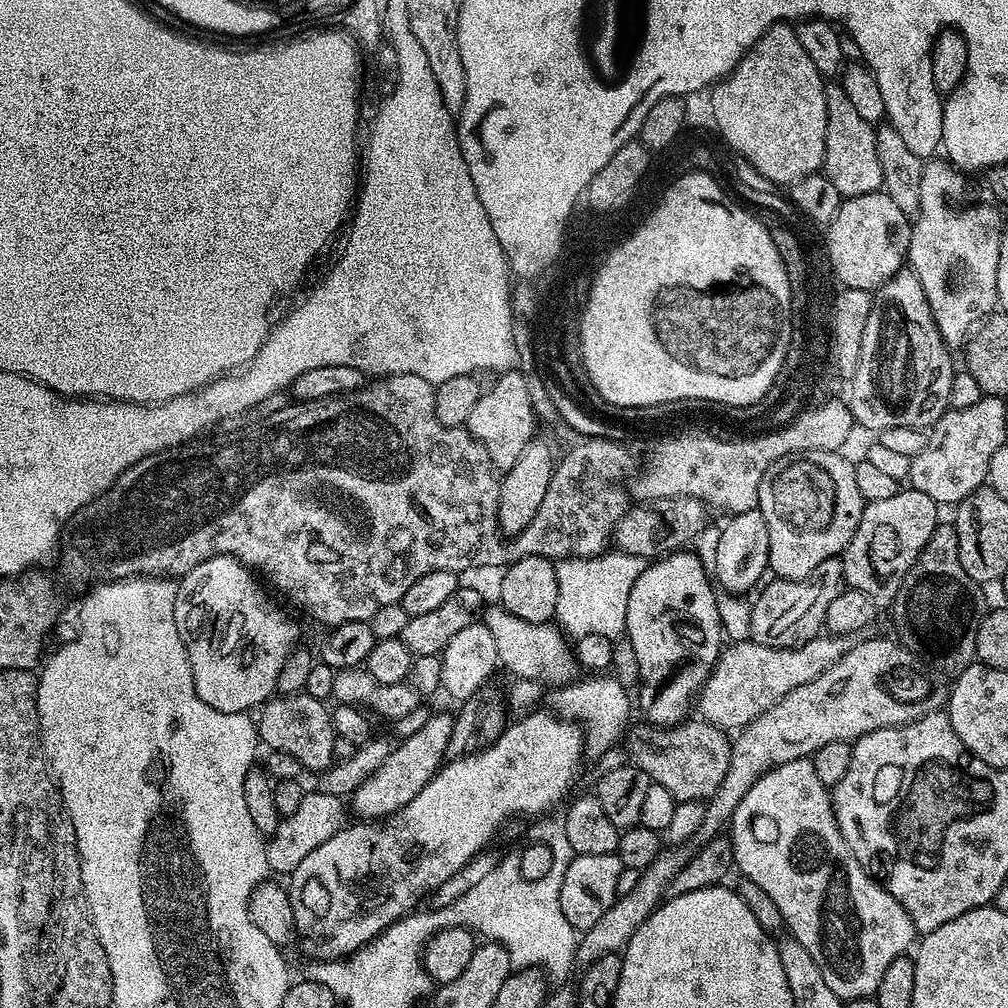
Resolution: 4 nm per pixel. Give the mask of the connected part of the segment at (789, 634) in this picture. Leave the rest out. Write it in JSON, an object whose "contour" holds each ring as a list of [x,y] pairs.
{"contour":[[[839,559],[822,562],[822,566],[818,566],[804,580],[769,579],[759,589],[760,597],[752,604],[750,639],[756,644],[775,648],[797,648],[810,642],[821,635],[828,618],[830,602],[838,598],[844,587],[844,570]]]}

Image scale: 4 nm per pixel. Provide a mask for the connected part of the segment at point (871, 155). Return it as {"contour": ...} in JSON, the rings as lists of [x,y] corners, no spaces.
{"contour":[[[832,82],[824,89],[826,94],[826,154],[823,173],[834,182],[841,198],[870,194],[883,189],[882,165],[878,162],[876,128],[858,115],[856,107],[846,98],[846,90]]]}

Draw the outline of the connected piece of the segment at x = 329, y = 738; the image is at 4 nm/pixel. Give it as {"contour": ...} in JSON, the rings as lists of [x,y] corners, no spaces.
{"contour":[[[307,692],[280,694],[267,701],[258,712],[258,735],[265,749],[282,754],[294,754],[301,769],[323,773],[334,763],[333,744],[336,731],[332,729],[332,713],[323,700]]]}

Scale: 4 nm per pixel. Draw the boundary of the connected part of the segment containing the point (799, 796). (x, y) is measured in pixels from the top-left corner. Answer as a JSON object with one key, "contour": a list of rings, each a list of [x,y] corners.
{"contour":[[[811,759],[786,762],[762,774],[734,810],[730,839],[735,871],[754,882],[782,910],[785,929],[818,962],[830,990],[844,1002],[875,997],[878,982],[890,970],[890,962],[913,947],[918,933],[910,914],[884,889],[883,883],[868,875],[865,865],[853,858],[836,825],[830,789],[818,782]]]}

